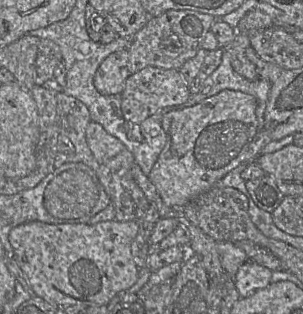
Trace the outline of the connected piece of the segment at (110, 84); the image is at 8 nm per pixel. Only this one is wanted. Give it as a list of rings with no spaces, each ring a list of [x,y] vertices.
[[[121,49],[100,64],[94,76],[94,86],[102,95],[121,95],[130,75],[129,50]]]

